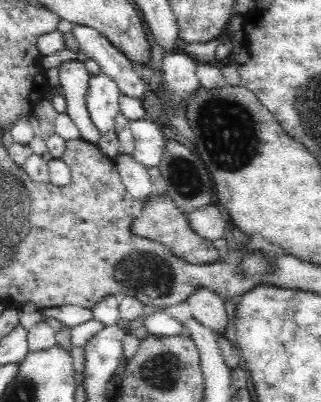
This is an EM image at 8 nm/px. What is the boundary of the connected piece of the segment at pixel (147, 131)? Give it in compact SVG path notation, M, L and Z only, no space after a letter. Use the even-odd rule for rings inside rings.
M143 118L131 121L130 129L135 139L132 157L147 169L158 166L163 158L167 141L161 127L148 118Z

